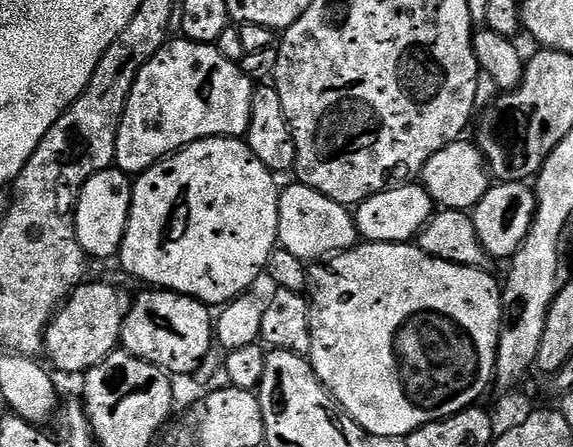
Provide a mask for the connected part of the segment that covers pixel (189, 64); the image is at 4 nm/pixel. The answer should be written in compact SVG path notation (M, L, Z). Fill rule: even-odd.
M185 38L171 39L136 74L122 121L116 134L114 164L127 174L141 174L167 156L181 152L197 140L213 140L215 136L245 137L252 112L255 81L242 73L241 63L224 58L217 46L192 42Z

